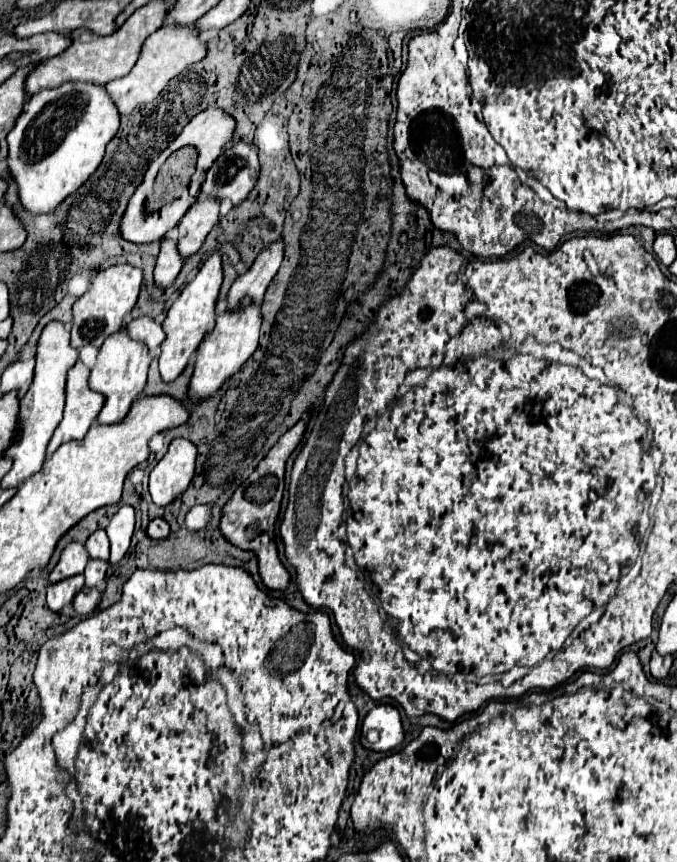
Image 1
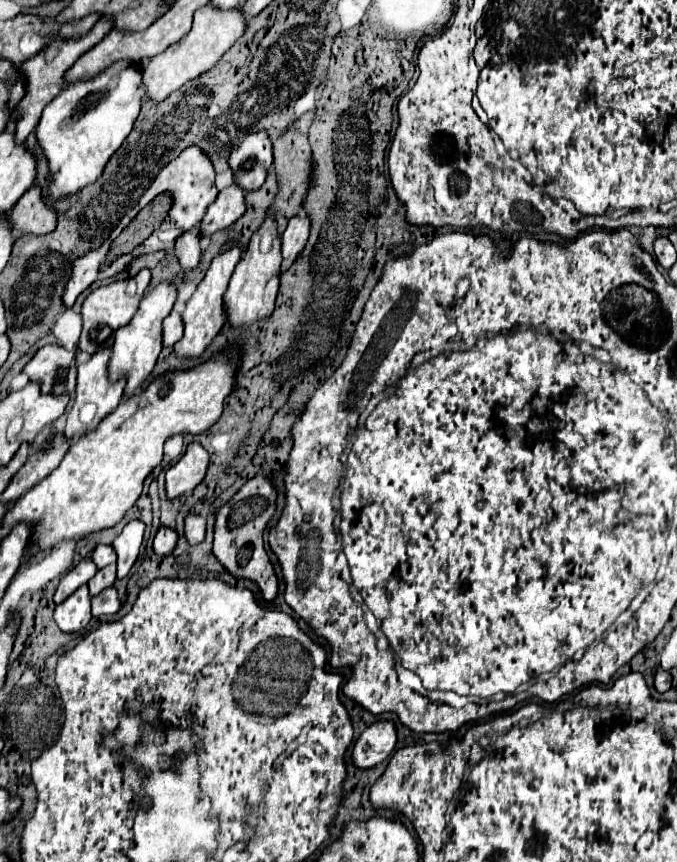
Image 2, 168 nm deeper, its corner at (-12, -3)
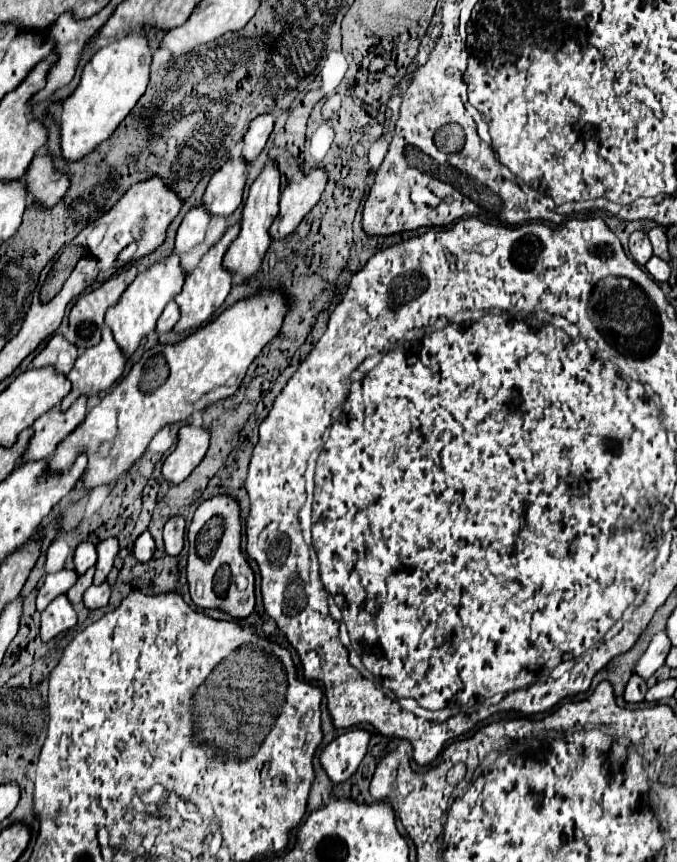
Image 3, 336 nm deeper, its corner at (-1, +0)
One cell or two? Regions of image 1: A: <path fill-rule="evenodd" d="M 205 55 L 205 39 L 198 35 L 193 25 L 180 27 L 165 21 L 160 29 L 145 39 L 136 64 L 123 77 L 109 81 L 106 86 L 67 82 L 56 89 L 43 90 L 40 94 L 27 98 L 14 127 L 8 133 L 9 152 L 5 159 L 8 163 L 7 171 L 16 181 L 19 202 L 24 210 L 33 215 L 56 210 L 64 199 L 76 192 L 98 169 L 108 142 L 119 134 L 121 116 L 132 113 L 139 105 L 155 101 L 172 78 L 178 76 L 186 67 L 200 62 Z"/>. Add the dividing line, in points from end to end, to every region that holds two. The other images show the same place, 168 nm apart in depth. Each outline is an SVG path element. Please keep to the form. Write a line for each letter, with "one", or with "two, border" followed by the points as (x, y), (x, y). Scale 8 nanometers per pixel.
A: two, border (104, 86), (105, 93), (120, 116)

